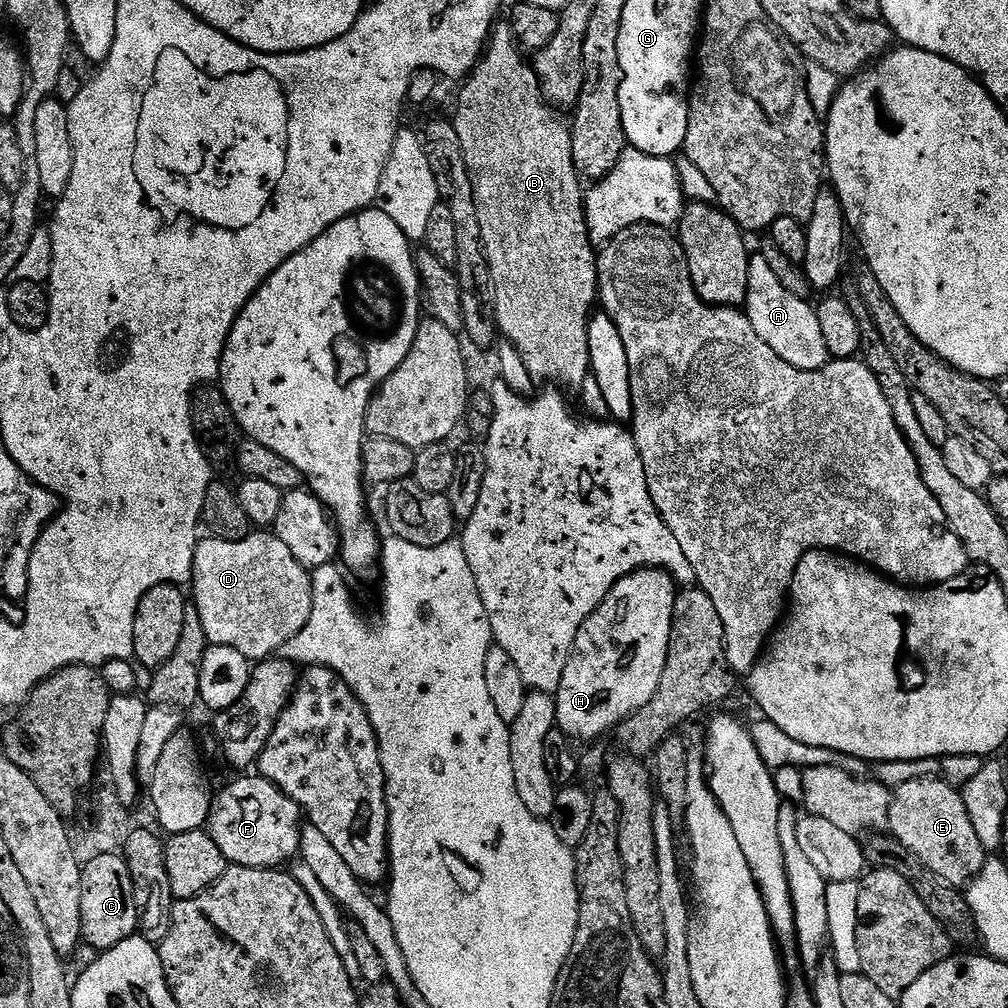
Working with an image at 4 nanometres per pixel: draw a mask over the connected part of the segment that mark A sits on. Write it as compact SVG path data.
M756 254L748 261L748 299L746 315L754 326L758 338L790 366L798 370L818 370L830 362L822 326L818 326L816 309L807 299L800 299L778 282L764 255Z

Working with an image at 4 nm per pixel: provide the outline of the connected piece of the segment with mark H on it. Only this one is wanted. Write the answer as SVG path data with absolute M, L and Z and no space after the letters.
M639 568L637 572L626 574L614 585L610 594L606 594L606 598L598 606L598 610L594 610L594 614L590 614L590 618L586 618L586 622L582 622L582 626L578 630L578 638L574 638L574 646L570 658L566 662L566 670L562 670L562 682L554 693L556 728L559 731L565 732L569 738L576 742L581 742L580 740L596 742L599 736L604 736L607 732L609 735L625 718L633 716L638 710L642 710L650 702L650 698L654 698L654 694L658 690L658 682L662 678L662 670L666 666L666 654L670 646L670 626L674 618L674 602L677 591L678 585L669 572L665 572L662 568Z

